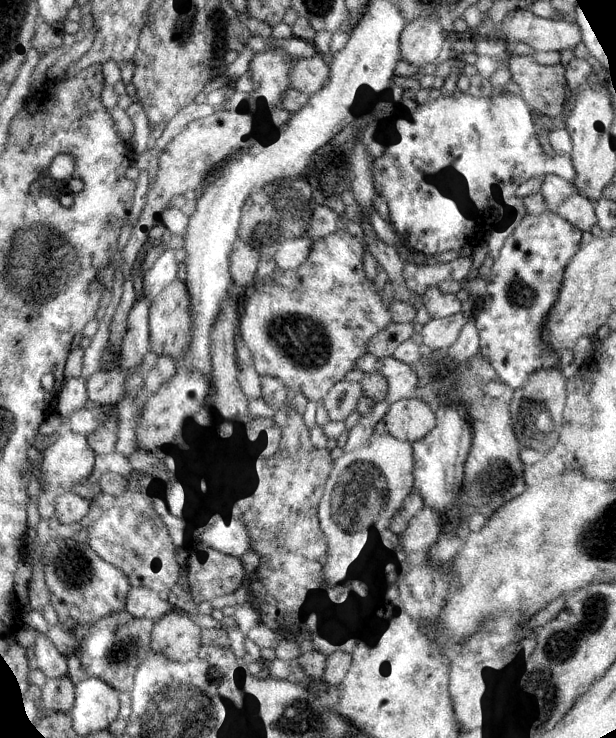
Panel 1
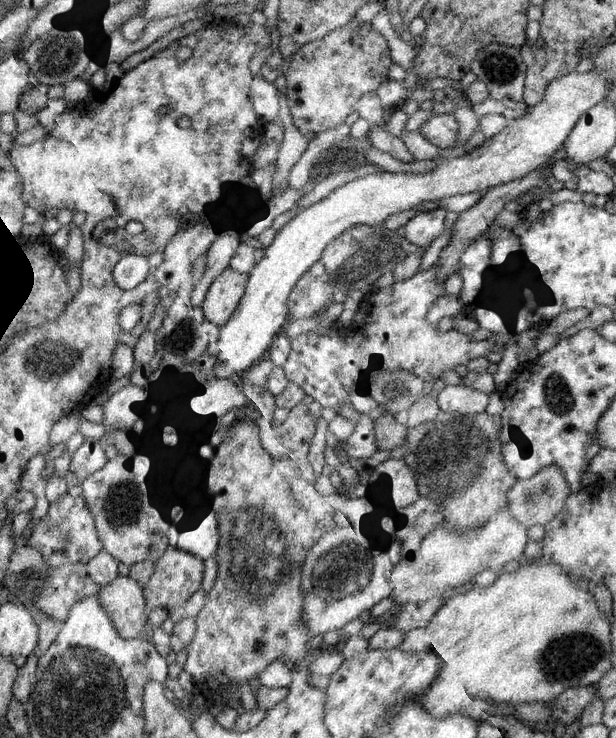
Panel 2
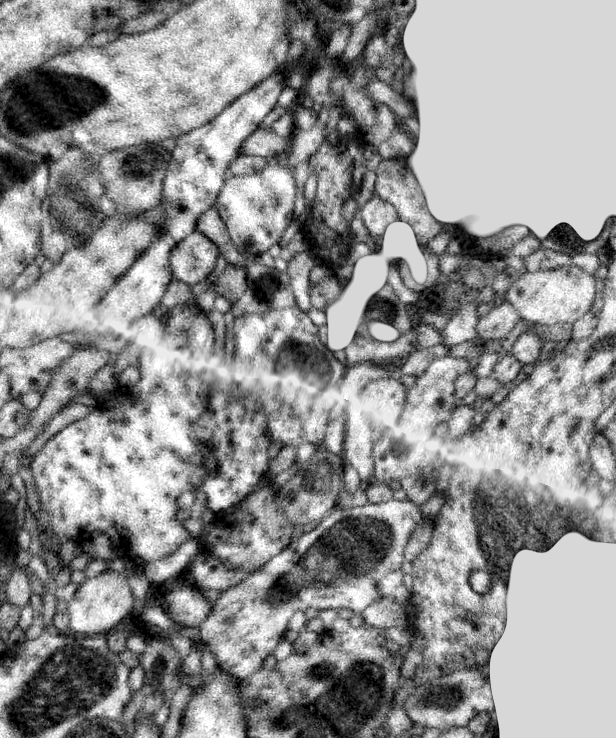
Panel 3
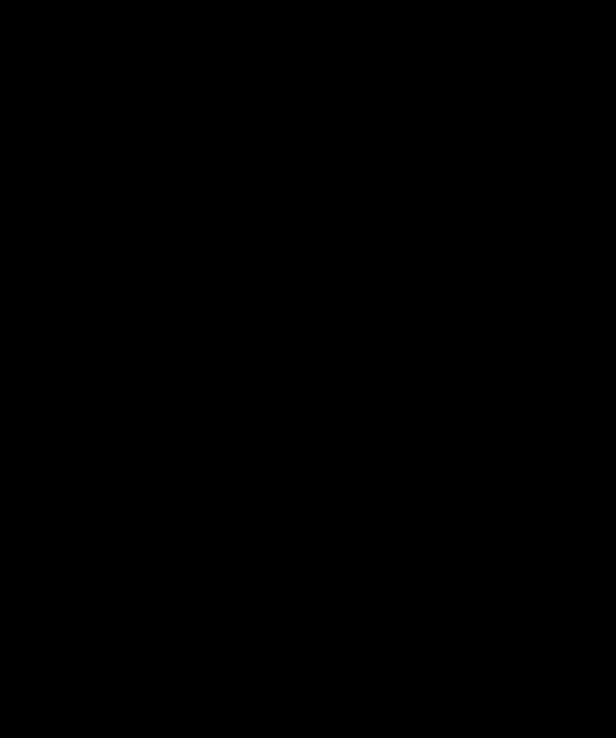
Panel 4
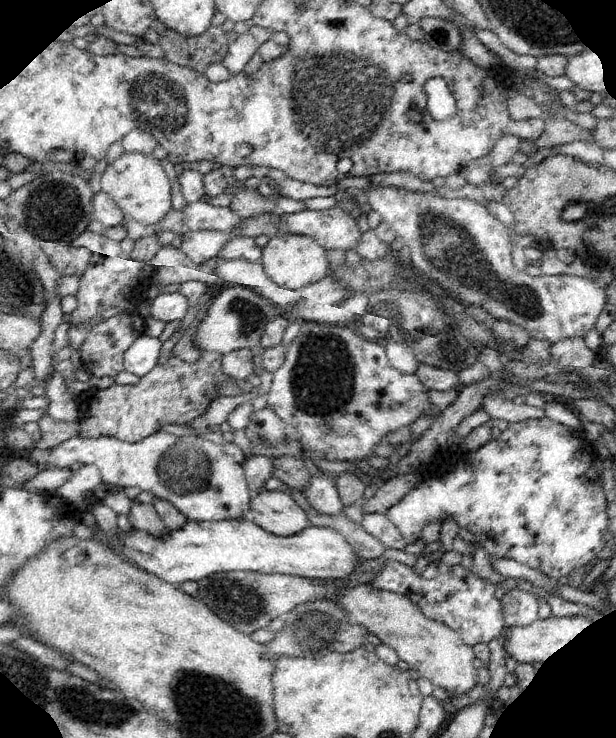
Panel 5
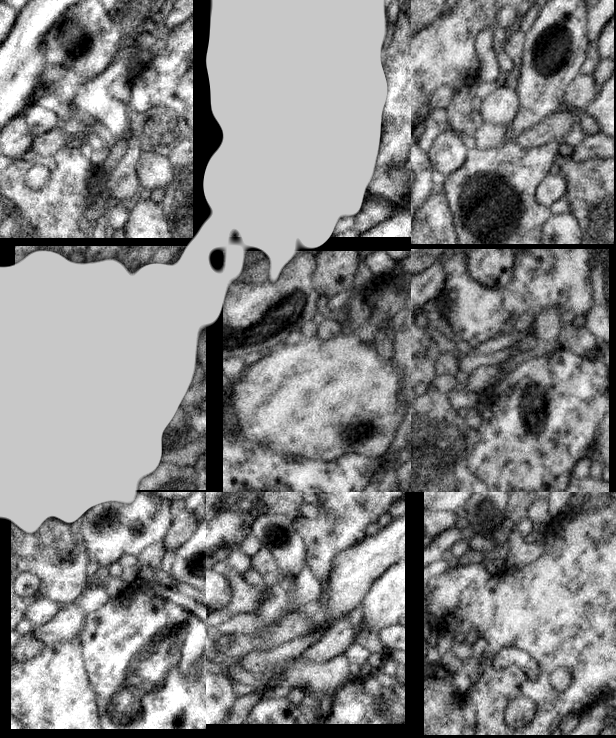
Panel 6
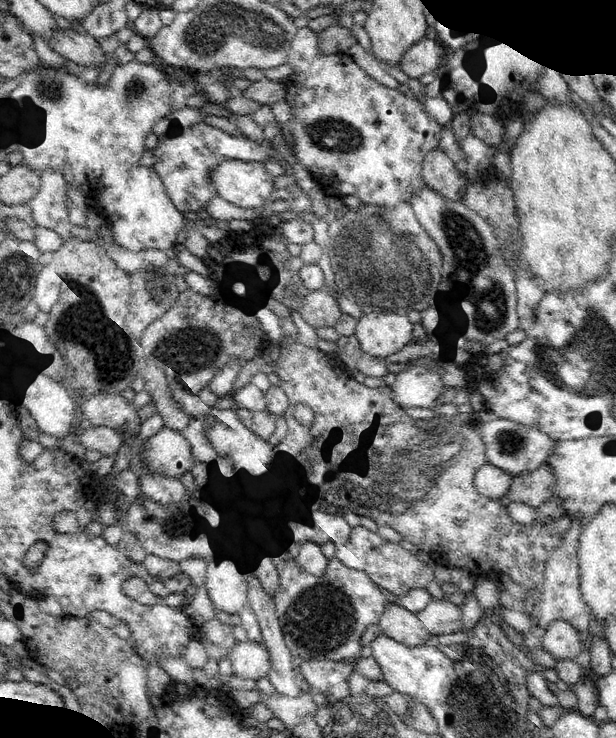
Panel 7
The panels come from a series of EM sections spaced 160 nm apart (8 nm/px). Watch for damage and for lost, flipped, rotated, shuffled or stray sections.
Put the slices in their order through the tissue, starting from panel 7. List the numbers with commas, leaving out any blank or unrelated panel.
7, 6, 2, 1, 5, 3

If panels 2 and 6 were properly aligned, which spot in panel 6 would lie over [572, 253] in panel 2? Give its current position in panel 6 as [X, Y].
[552, 266]

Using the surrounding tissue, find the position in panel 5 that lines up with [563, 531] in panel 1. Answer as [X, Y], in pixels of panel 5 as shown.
[216, 677]

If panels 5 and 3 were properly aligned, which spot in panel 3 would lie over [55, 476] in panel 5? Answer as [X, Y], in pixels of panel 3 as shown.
[316, 81]

